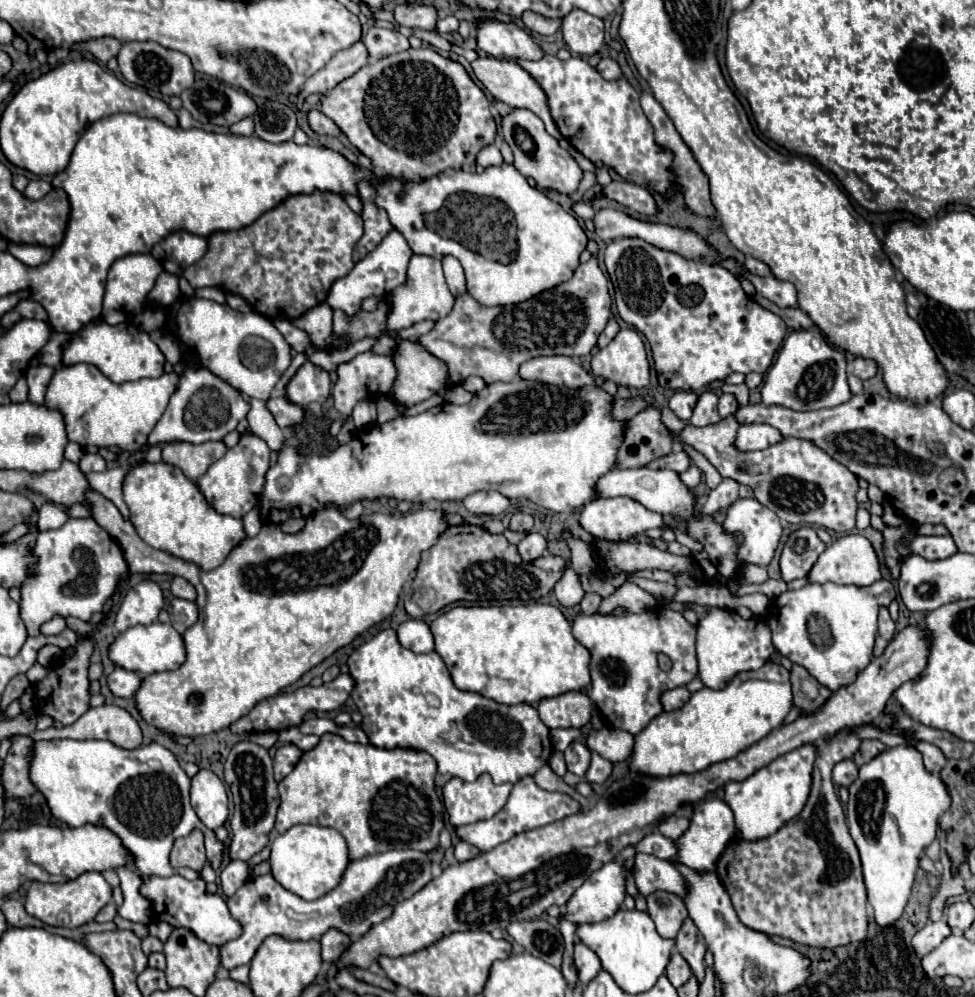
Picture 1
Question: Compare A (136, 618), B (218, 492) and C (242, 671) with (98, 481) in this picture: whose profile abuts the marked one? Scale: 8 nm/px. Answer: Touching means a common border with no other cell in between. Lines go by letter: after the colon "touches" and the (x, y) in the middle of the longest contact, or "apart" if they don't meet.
A: apart
B: apart
C: touches (110, 500)

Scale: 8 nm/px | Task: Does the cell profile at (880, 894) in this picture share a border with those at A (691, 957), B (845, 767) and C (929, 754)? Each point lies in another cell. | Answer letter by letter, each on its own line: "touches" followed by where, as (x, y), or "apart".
A: apart
B: touches (856, 778)
C: touches (923, 762)

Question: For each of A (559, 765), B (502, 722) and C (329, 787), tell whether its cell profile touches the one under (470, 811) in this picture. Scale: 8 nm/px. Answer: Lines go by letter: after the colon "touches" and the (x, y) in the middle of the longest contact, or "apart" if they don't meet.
A: apart
B: touches (476, 779)
C: touches (441, 799)

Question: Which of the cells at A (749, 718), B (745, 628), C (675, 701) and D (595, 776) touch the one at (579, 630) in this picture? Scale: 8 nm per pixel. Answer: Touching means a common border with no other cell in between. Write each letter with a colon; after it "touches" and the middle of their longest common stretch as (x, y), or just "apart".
A: touches (648, 723)
B: touches (695, 651)
C: touches (666, 691)
D: apart

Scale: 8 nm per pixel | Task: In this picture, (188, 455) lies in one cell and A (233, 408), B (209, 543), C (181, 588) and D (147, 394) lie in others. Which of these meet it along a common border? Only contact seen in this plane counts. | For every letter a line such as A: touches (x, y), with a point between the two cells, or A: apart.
A: touches (192, 443)
B: touches (179, 469)
C: apart
D: apart

